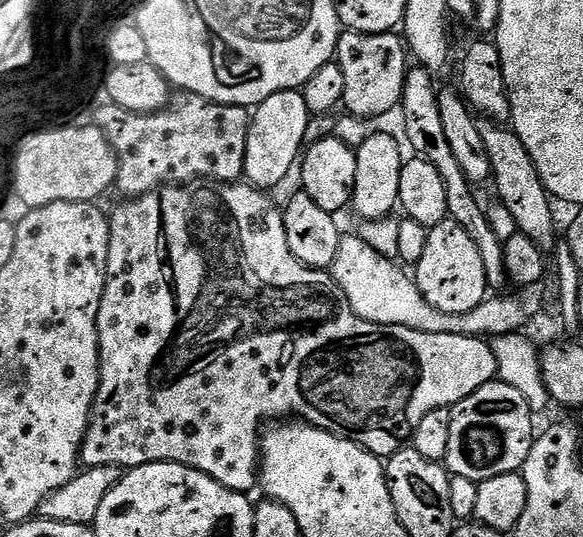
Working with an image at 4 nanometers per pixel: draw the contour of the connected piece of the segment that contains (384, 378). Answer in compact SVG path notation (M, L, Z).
M189 183L165 188L159 196L146 193L143 197L125 200L125 205L116 214L111 214L108 278L96 320L100 340L100 386L92 408L92 419L80 448L80 460L87 468L113 465L127 471L169 461L202 471L230 491L251 494L252 488L255 490L258 485L262 440L260 421L296 418L305 425L313 425L358 443L378 458L387 459L411 442L418 423L422 423L430 411L451 409L478 391L478 387L497 380L494 351L485 338L427 333L401 325L372 325L363 321L350 307L331 272L309 269L296 258L294 251L290 251L281 206L276 206L268 197L271 196L267 192L248 183Z

